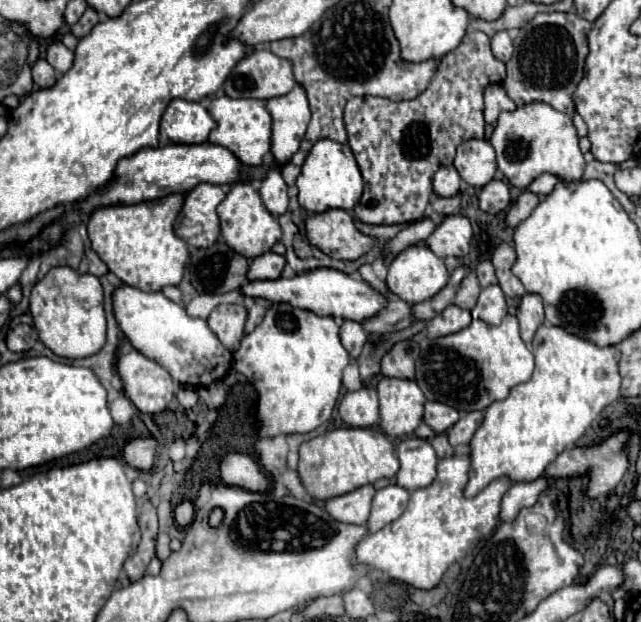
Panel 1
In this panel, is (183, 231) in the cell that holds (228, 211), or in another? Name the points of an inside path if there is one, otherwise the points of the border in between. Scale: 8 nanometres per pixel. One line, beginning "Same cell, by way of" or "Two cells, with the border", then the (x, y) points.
Two cells, with the border (220, 237), (221, 223), (218, 215), (218, 207), (219, 204), (222, 203), (222, 201), (225, 199), (227, 190)

